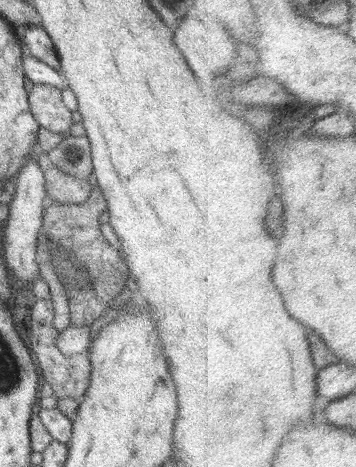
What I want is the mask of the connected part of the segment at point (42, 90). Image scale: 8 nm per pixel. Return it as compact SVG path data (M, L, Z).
M34 84L27 93L32 116L39 123L40 129L55 134L68 133L74 122L72 111L62 102L61 87L48 84Z

